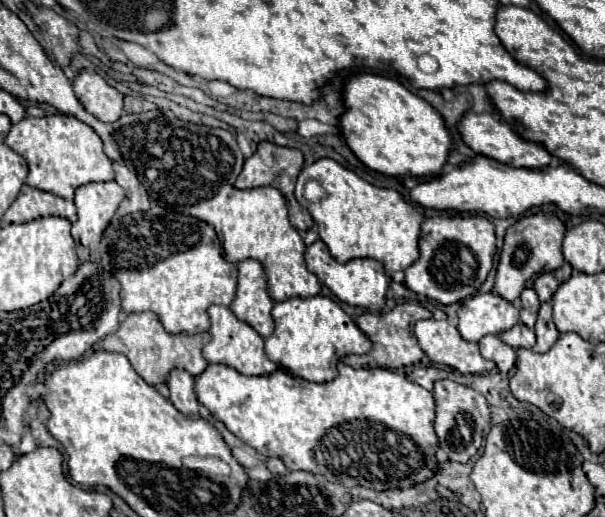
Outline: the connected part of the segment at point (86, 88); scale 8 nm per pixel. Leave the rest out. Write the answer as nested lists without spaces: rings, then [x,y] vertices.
[[[83,72],[75,78],[73,92],[83,108],[101,122],[115,122],[123,114],[123,96],[97,74]]]

